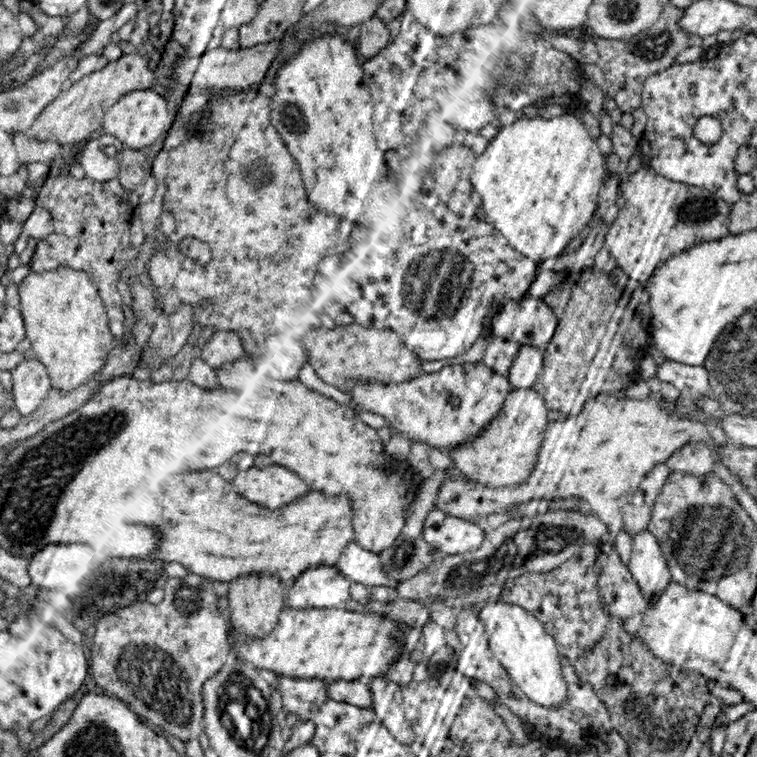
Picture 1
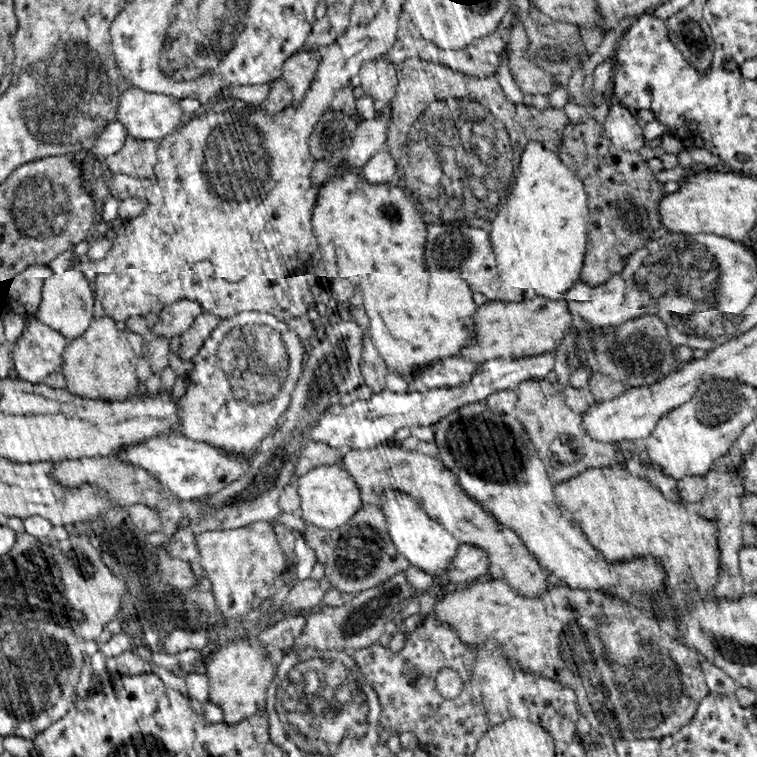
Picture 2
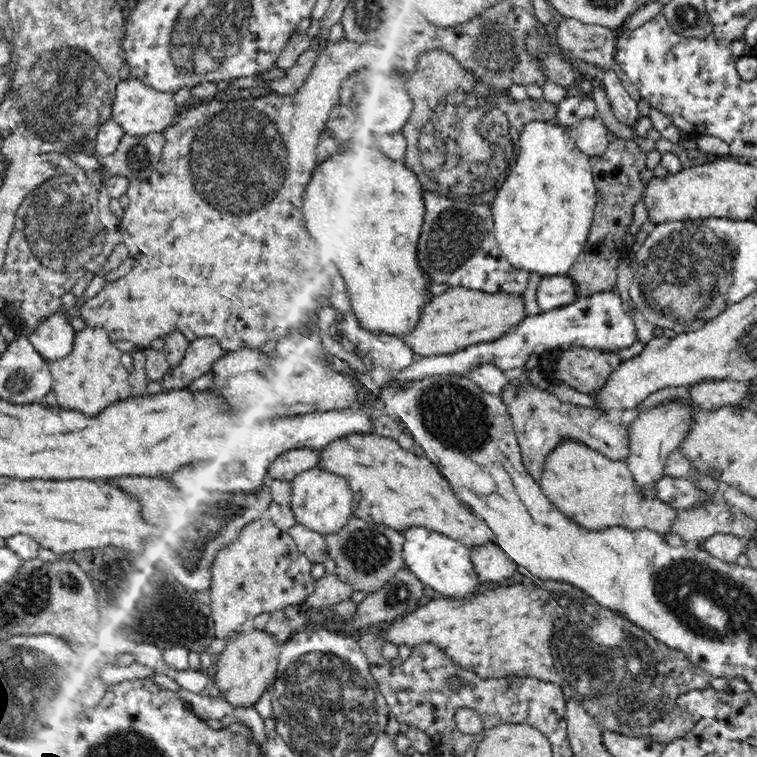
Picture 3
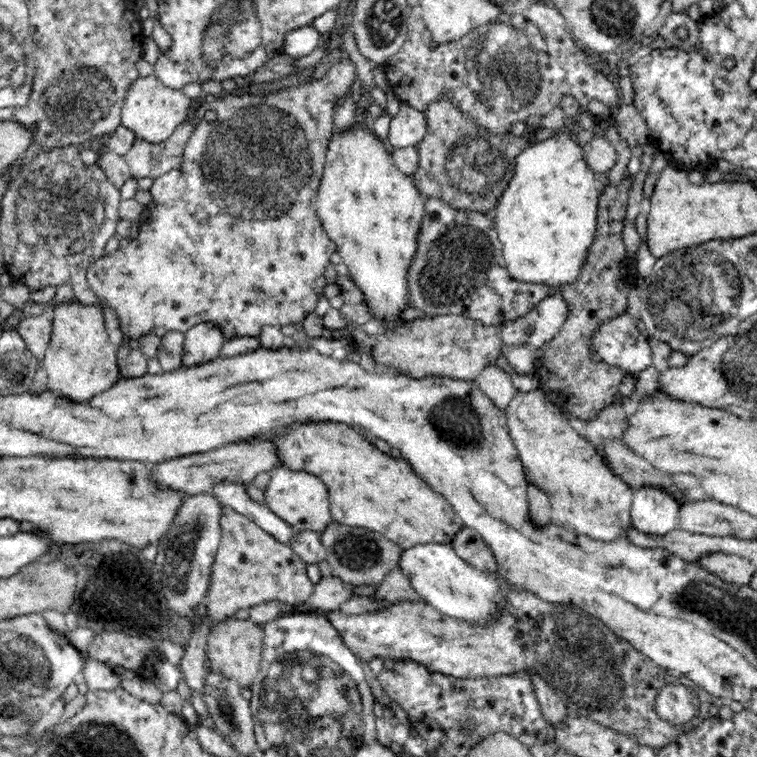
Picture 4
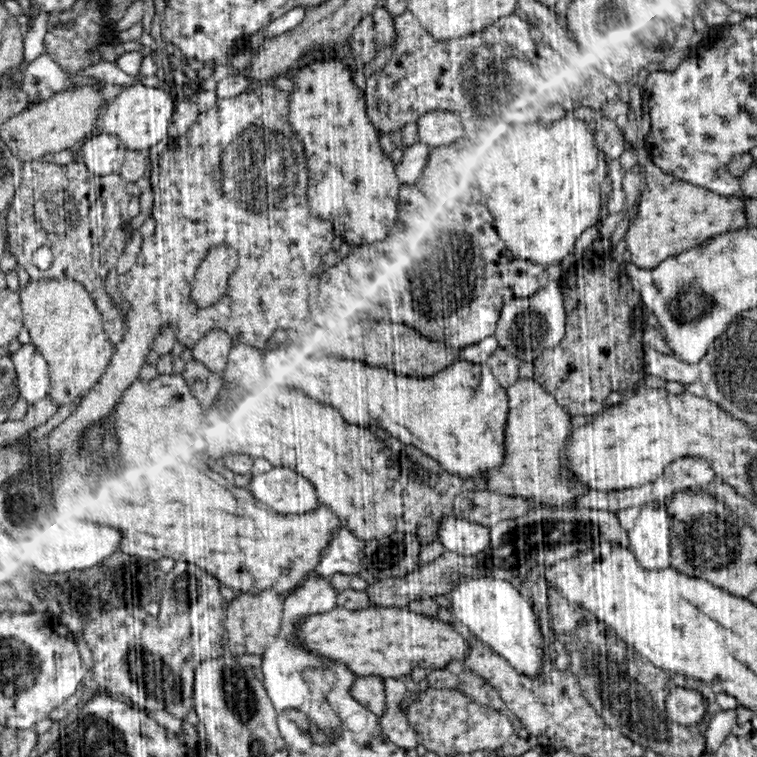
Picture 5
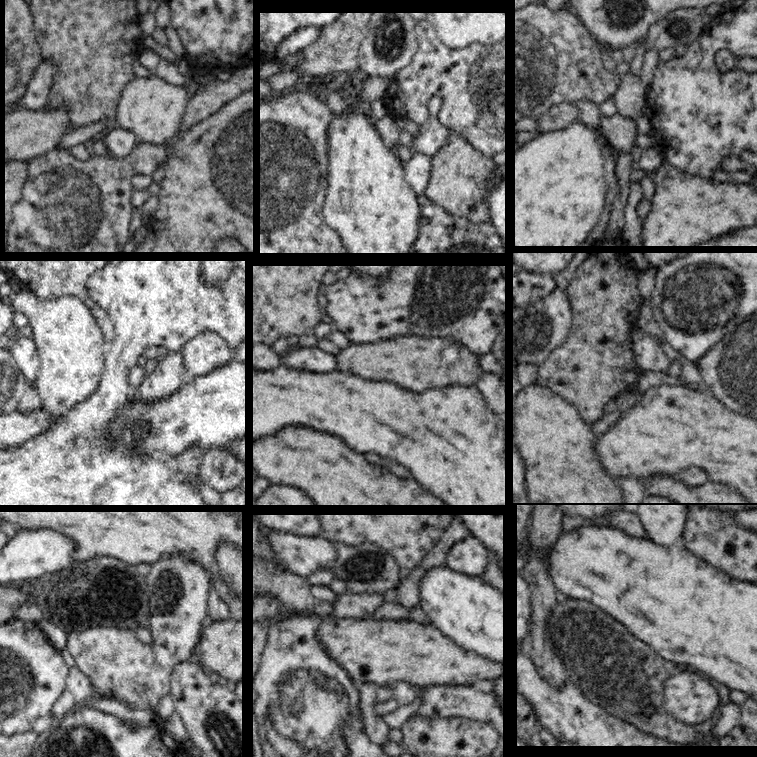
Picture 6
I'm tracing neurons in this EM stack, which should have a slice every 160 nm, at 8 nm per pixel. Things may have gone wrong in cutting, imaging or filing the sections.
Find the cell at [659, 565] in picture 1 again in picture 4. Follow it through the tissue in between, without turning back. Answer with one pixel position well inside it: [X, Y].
[656, 512]

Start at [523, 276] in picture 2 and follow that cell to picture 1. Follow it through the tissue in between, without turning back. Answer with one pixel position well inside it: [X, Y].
[540, 180]

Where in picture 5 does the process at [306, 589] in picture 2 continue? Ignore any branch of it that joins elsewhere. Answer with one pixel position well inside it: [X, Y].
[544, 538]

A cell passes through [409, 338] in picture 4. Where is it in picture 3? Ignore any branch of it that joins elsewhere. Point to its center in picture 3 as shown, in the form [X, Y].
[450, 323]

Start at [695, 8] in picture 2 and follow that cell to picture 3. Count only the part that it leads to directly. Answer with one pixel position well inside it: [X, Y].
[686, 13]

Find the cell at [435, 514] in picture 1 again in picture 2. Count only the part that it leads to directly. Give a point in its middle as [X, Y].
[473, 562]

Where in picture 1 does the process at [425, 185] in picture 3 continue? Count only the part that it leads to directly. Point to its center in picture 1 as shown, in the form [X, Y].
[453, 169]

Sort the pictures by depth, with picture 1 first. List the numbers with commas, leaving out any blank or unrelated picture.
1, 5, 6, 4, 3, 2

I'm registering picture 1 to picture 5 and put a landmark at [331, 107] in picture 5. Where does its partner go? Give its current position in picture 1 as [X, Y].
[332, 108]

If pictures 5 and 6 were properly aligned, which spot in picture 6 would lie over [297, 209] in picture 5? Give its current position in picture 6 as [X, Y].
[310, 217]

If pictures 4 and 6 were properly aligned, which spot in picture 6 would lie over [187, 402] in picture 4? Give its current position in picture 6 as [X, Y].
[179, 410]

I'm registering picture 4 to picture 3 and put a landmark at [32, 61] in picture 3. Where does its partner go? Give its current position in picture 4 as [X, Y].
[48, 63]

